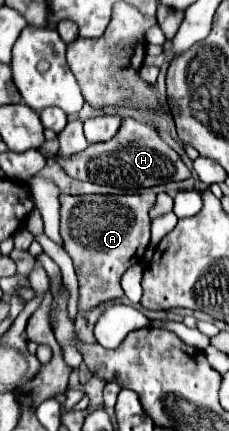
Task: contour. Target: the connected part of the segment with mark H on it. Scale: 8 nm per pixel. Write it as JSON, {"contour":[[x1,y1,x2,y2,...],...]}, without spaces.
{"contour":[[126,118,118,130,118,134,102,144,90,144,84,152,78,152,70,158,54,156,40,148,40,152,46,158,56,160,64,172,76,180,88,180,94,184,106,184,122,190,138,190,138,188,150,188,158,184,168,184,174,180,186,180,192,176,190,168,184,166,182,158,162,142,158,132,142,122,136,122,134,118]]}

